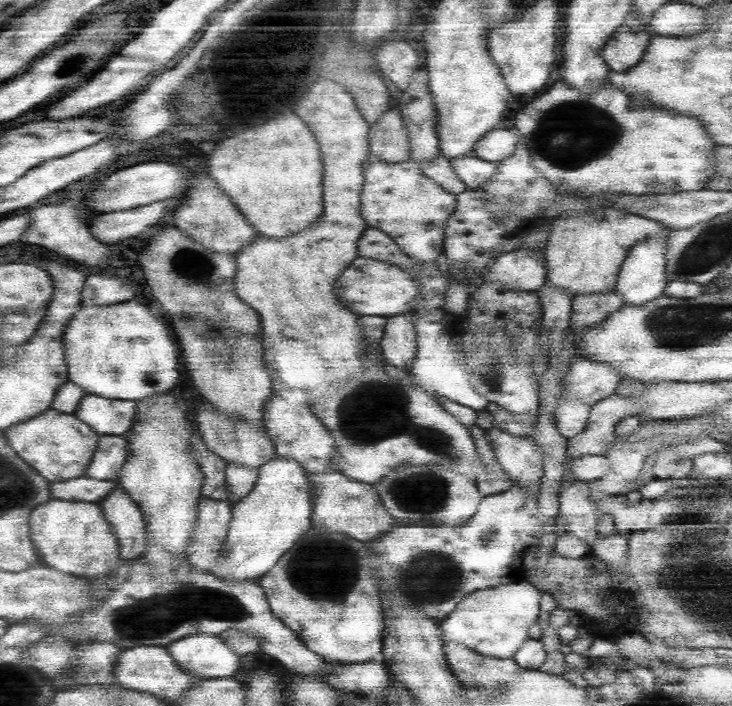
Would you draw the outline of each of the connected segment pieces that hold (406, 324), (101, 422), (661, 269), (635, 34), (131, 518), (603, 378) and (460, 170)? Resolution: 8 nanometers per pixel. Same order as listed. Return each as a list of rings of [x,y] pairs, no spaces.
[[[408,314],[388,316],[388,328],[380,344],[386,364],[396,366],[400,374],[404,370],[412,372],[414,360],[418,356],[418,336]]]
[[[86,394],[74,416],[90,424],[94,432],[102,436],[122,436],[132,430],[136,410],[138,402],[134,400],[110,400],[104,396]]]
[[[654,236],[648,238],[644,242],[640,242],[638,246],[634,246],[628,254],[628,258],[622,264],[622,270],[618,274],[618,284],[616,284],[616,292],[624,298],[626,306],[642,306],[648,304],[656,298],[664,296],[668,282],[668,274],[666,274],[666,250],[668,250],[668,238],[664,236]]]
[[[632,12],[602,48],[602,60],[612,72],[626,72],[642,62],[652,38],[652,24],[644,24]]]
[[[116,486],[104,500],[100,500],[104,518],[110,520],[112,534],[118,538],[120,556],[126,562],[142,556],[146,552],[146,544],[150,542],[146,532],[146,522],[142,508],[130,498],[126,490]]]
[[[576,356],[572,360],[572,370],[568,372],[566,378],[568,384],[566,394],[572,400],[582,400],[594,406],[596,402],[614,396],[622,382],[624,382],[622,374],[614,370],[610,364]]]
[[[468,156],[452,158],[452,166],[468,190],[484,188],[484,184],[488,184],[492,176],[498,172],[498,162],[488,162],[478,156],[476,158],[468,158]]]

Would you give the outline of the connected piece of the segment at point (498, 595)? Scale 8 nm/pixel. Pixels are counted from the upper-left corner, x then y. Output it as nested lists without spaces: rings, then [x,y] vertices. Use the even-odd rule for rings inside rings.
[[[514,582],[506,586],[478,590],[466,596],[454,612],[450,612],[438,626],[442,632],[442,644],[462,644],[482,656],[516,660],[516,652],[530,638],[530,626],[540,616],[540,596],[530,582]]]

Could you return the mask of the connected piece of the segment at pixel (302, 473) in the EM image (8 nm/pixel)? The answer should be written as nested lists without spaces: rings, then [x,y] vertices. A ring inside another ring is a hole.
[[[276,456],[274,460],[270,460],[268,464],[264,464],[260,468],[254,490],[232,508],[234,508],[234,514],[232,514],[226,544],[220,552],[220,558],[216,560],[216,566],[210,568],[210,572],[226,582],[246,582],[246,580],[254,580],[258,576],[262,578],[268,574],[268,570],[272,570],[278,564],[278,560],[284,556],[284,552],[294,548],[294,544],[312,528],[310,518],[314,514],[314,504],[312,504],[312,496],[310,496],[310,476],[294,458],[278,458]]]

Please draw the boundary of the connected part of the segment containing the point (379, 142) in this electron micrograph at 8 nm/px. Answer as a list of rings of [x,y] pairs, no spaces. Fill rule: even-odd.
[[[392,108],[386,114],[382,114],[382,118],[376,124],[372,124],[368,138],[370,138],[370,150],[372,150],[374,156],[378,156],[378,160],[390,162],[390,164],[394,164],[394,162],[408,162],[410,160],[410,146],[408,146],[410,138],[408,138],[408,130],[404,126],[402,110],[396,112]]]

